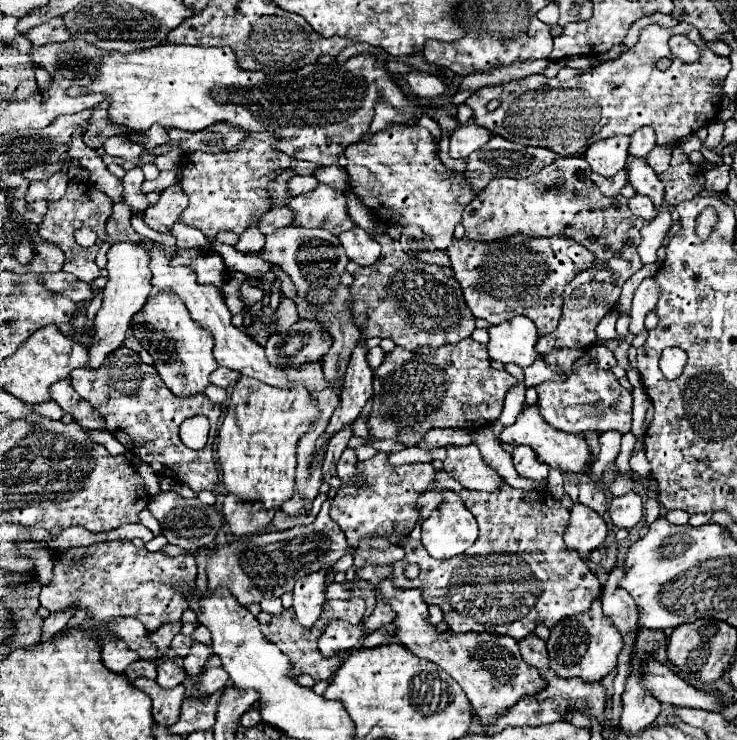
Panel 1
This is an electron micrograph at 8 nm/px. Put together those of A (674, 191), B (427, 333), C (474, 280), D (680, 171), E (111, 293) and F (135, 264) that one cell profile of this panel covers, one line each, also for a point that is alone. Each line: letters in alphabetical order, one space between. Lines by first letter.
A D
B
C
E F

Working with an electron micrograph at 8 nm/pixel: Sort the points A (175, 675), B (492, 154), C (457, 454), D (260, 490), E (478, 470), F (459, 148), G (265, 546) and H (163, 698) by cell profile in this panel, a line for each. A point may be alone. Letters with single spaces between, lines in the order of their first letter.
A
B
C E
D
F
G
H

